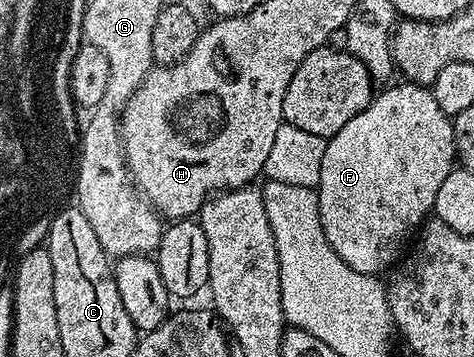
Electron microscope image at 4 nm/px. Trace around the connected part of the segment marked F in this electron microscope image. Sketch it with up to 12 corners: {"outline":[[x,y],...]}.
{"outline":[[390,84],[326,140],[335,255],[384,274],[455,168],[426,86]]}

